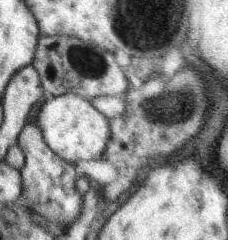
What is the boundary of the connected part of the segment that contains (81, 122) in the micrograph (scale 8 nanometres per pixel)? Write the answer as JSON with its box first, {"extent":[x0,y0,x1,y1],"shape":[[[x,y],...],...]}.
{"extent":[34,94,111,165],"shape":[[[62,94],[44,99],[37,106],[34,117],[50,150],[73,165],[79,160],[91,161],[102,158],[111,138],[108,118],[102,112],[98,112],[90,100],[78,94]]]}

